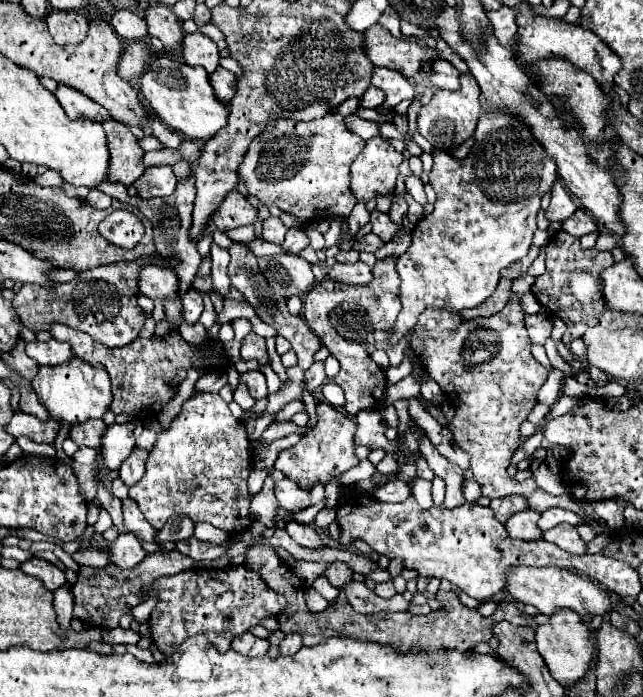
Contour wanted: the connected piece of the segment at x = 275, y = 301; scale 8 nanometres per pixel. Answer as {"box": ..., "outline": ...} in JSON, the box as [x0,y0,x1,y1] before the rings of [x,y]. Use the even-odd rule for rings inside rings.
{"box":[227,242,321,370],"outline":[[[233,242],[233,244],[227,248],[227,252],[229,252],[229,256],[231,256],[231,262],[229,262],[231,286],[237,288],[237,290],[245,296],[245,300],[255,308],[255,314],[257,314],[265,324],[273,326],[279,336],[283,336],[283,338],[287,338],[287,340],[291,342],[291,346],[293,346],[293,350],[295,350],[295,354],[297,354],[297,358],[299,358],[297,364],[299,364],[303,370],[307,370],[307,368],[313,364],[315,352],[321,348],[321,342],[317,340],[317,336],[309,330],[309,326],[303,322],[301,316],[289,314],[287,306],[285,306],[285,298],[277,296],[277,294],[269,288],[265,276],[261,274],[259,258],[247,248],[247,244],[243,244],[243,242]]]}

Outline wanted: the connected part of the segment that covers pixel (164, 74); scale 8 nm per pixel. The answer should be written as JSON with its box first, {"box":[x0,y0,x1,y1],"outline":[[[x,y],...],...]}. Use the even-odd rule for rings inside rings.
{"box":[141,56,229,142],"outline":[[[159,56],[147,66],[141,78],[141,92],[143,92],[143,98],[149,102],[149,106],[153,108],[153,112],[167,126],[179,130],[189,140],[207,142],[227,124],[229,106],[217,100],[205,68],[189,66],[185,62],[177,62],[175,58]]]}

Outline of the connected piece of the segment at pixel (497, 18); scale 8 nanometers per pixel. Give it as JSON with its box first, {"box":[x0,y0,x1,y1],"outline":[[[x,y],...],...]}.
{"box":[487,6,517,44],"outline":[[[503,6],[497,12],[487,12],[487,18],[493,26],[493,32],[499,44],[509,44],[517,36],[517,8]]]}

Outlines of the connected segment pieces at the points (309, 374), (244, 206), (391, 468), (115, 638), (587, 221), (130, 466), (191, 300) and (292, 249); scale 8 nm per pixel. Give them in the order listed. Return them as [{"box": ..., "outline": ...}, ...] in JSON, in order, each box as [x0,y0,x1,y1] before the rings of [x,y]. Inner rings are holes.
[{"box":[305,362,327,392],"outline":[[[315,362],[307,372],[305,372],[305,384],[309,388],[309,392],[315,392],[319,390],[319,386],[325,384],[327,376],[325,376],[325,364],[323,362]]]},{"box":[213,190,261,236],"outline":[[[233,190],[229,192],[229,196],[225,196],[221,208],[213,212],[213,226],[217,226],[219,230],[229,230],[243,224],[255,224],[255,234],[259,236],[261,222],[255,218],[255,208],[247,204],[241,192]]]},{"box":[376,454,398,477],"outline":[[[387,454],[381,462],[376,465],[377,472],[395,477],[398,470],[398,463],[392,454]]]},{"box":[101,627,141,645],"outline":[[[117,627],[111,630],[101,630],[102,640],[107,644],[123,644],[123,645],[135,645],[141,639],[141,635],[138,632],[134,632],[131,629],[123,629]]]},{"box":[561,208,601,236],"outline":[[[579,208],[573,216],[569,216],[561,228],[571,234],[571,236],[583,236],[583,234],[591,234],[591,232],[601,232],[599,224],[591,218],[591,214],[583,208]]]},{"box":[119,448,149,486],"outline":[[[135,448],[133,454],[121,464],[119,476],[121,476],[121,480],[127,486],[133,486],[133,484],[137,484],[137,480],[141,480],[141,476],[145,474],[145,460],[147,460],[147,456],[149,456],[149,452]]]},{"box":[183,288,203,324],"outline":[[[191,288],[189,294],[183,296],[183,318],[187,324],[199,322],[199,316],[203,312],[203,300],[201,296]]]},{"box":[281,228,309,254],"outline":[[[289,228],[287,236],[285,236],[285,242],[281,244],[283,250],[287,250],[289,254],[299,254],[305,246],[309,246],[309,238],[303,230],[297,230],[297,228]]]}]

